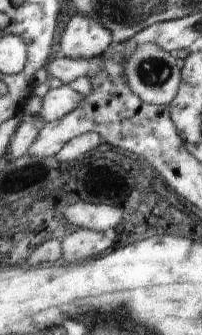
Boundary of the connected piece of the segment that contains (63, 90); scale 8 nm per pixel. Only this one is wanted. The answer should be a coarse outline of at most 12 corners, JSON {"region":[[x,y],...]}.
{"region":[[69,84],[50,89],[39,116],[62,120],[85,98]]}

